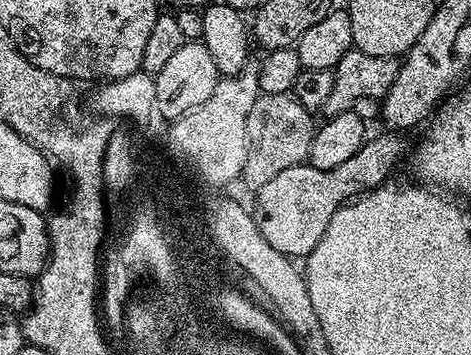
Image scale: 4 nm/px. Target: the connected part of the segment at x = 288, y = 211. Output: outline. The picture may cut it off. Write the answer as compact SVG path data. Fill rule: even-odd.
M383 132L377 137L369 136L356 154L346 159L346 163L338 163L338 167L319 169L311 163L286 167L286 171L274 175L274 179L258 191L260 198L254 213L262 235L266 235L266 243L270 243L274 251L293 259L307 258L314 247L318 247L318 239L326 235L326 227L330 227L330 219L334 219L341 205L371 193L391 178L388 176L404 157L404 141L399 132Z

